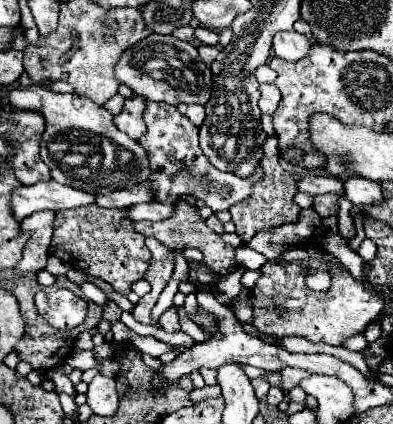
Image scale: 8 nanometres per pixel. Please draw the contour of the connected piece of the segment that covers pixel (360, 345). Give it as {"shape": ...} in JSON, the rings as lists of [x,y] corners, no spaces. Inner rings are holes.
{"shape":[[[359,334],[347,339],[342,346],[354,352],[361,352],[367,346],[367,341],[363,334]]]}

